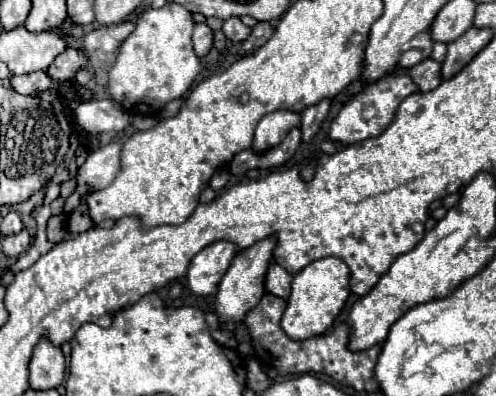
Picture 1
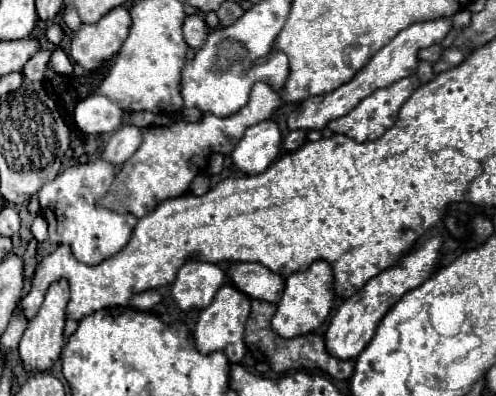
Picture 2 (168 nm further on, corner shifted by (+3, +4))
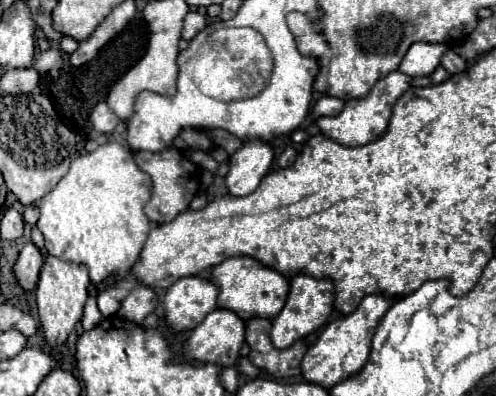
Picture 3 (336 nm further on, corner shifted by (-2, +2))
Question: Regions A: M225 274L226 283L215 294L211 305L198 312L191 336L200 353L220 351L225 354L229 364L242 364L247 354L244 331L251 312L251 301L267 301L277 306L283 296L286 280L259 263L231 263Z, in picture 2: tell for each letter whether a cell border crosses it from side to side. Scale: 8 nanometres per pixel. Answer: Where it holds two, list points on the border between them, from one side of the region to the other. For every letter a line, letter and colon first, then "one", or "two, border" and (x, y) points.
A: two, border (226, 282), (232, 284), (251, 300)

